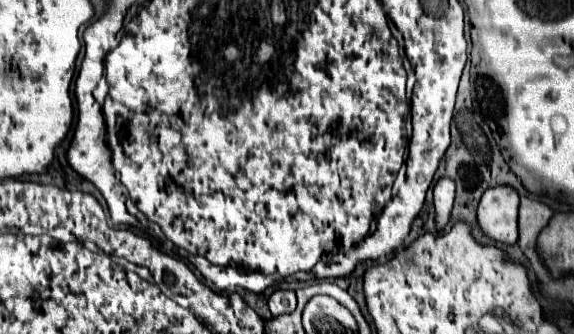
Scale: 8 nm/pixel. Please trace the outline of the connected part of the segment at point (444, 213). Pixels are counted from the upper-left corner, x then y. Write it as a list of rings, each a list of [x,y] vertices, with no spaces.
[[[441,177],[433,189],[435,195],[435,215],[437,215],[437,227],[445,227],[449,221],[449,213],[453,207],[455,197],[455,183],[449,177]]]

